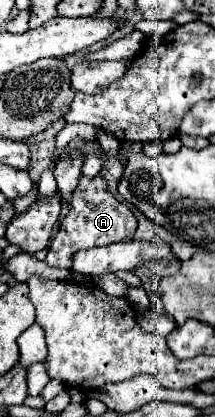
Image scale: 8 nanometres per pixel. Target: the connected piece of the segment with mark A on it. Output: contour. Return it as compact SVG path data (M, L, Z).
M81 177L79 185L73 193L71 205L69 205L69 213L65 215L65 219L59 225L59 231L55 233L47 257L45 261L51 267L59 267L59 269L71 269L71 259L73 253L79 249L91 249L91 247L99 247L99 245L111 245L111 243L119 243L125 241L129 237L133 237L137 229L137 219L131 213L131 209L117 201L107 187L107 181L103 177Z

